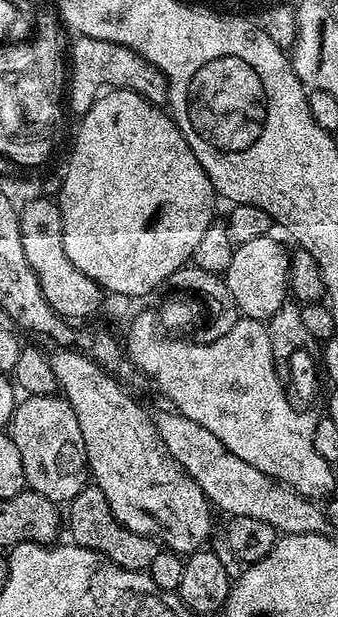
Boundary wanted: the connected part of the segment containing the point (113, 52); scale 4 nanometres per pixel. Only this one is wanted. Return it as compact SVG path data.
M82 36L76 37L74 40L76 42L71 46L71 70L69 66L70 107L87 109L91 95L94 94L95 89L98 89L98 85L104 85L108 90L123 90L123 84L127 84L127 90L131 86L133 86L133 92L135 92L135 88L139 88L139 95L150 102L152 102L155 92L159 92L159 94L167 92L167 90L161 90L161 88L167 88L167 82L161 82L161 76L151 74L153 68L147 68L143 64L142 56L137 52L133 52L128 46L113 44L109 40L97 40L96 38L84 38Z

